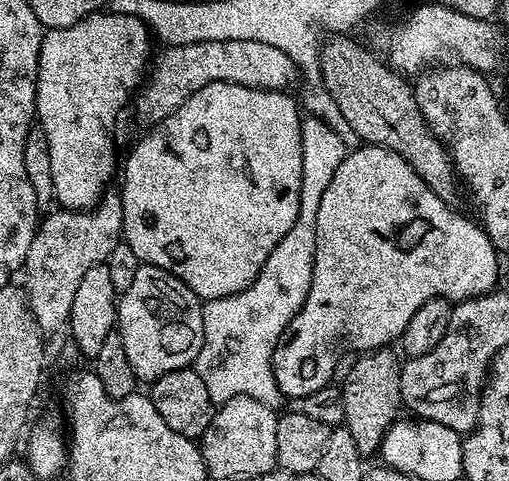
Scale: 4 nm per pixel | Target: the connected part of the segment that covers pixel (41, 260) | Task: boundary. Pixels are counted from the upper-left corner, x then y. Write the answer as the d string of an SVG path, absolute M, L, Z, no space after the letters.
M103 192L98 204L93 209L75 211L59 208L57 211L45 214L39 220L38 230L34 232L32 239L32 247L28 247L28 255L26 256L24 288L32 315L36 319L39 331L44 335L58 333L61 329L63 332L67 328L72 303L76 295L76 287L80 287L80 279L84 279L88 267L106 262L110 252L120 244L122 237L122 199L117 192L110 192Z

